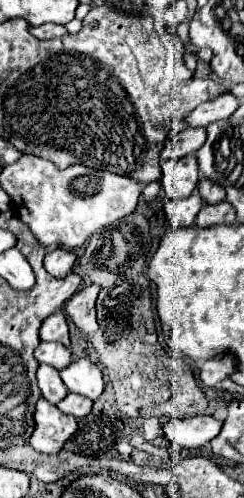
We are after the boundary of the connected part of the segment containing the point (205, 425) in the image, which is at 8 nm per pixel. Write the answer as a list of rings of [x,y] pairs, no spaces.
[[[213,416],[169,420],[165,424],[165,438],[181,448],[201,448],[221,432],[221,426],[223,422]]]

